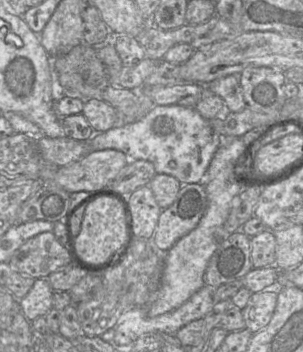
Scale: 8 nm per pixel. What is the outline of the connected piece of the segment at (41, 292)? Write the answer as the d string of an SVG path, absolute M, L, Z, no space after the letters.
M47 278L35 279L29 292L19 299L18 308L29 321L45 316L52 309L53 292Z

